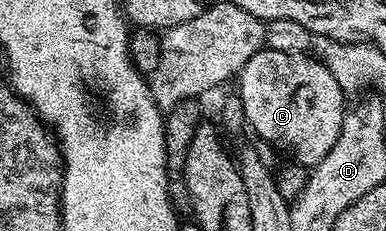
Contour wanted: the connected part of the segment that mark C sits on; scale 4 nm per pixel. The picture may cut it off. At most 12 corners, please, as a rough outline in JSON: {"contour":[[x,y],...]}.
{"contour":[[265,47],[240,70],[257,138],[315,167],[346,94],[323,61]]}

